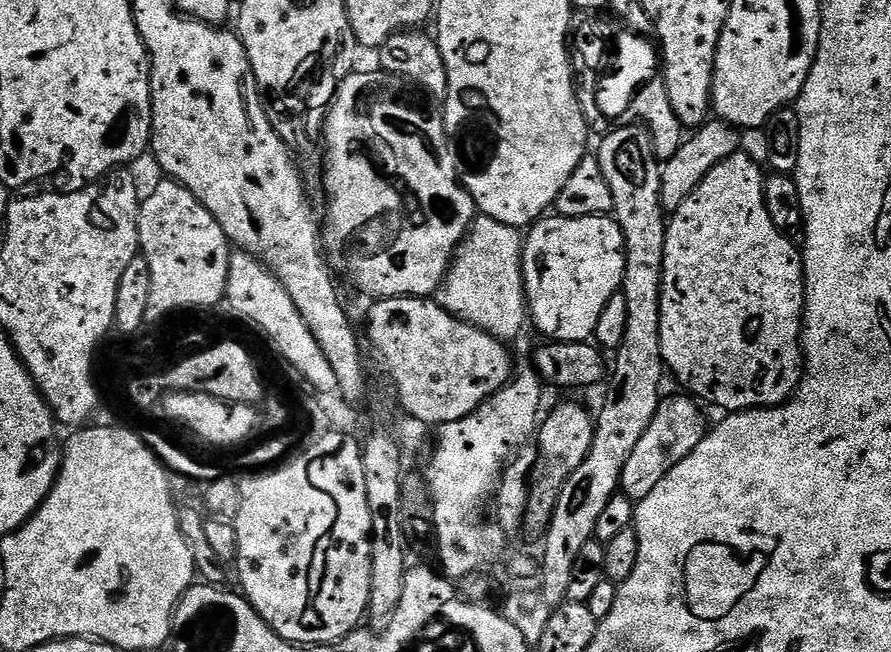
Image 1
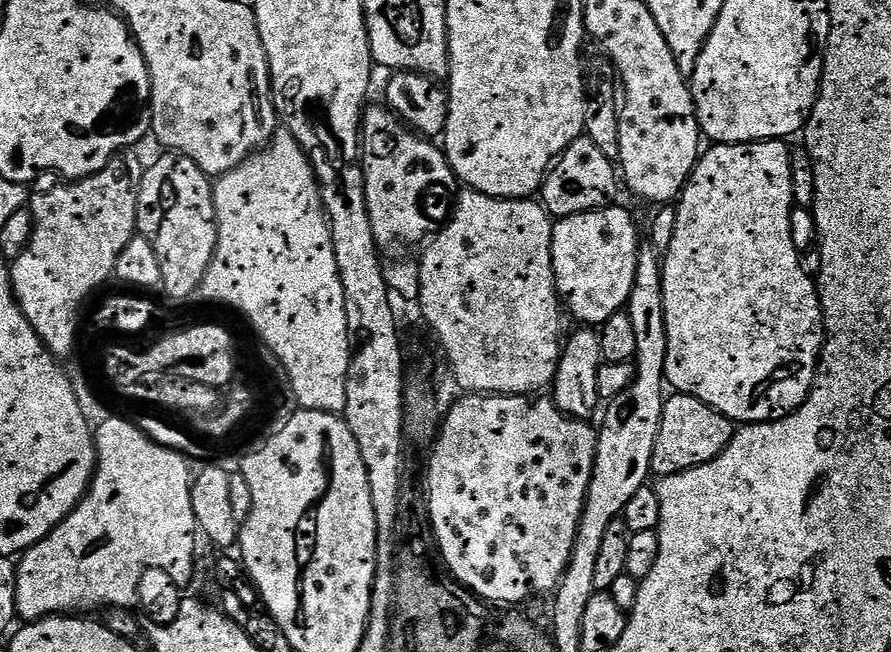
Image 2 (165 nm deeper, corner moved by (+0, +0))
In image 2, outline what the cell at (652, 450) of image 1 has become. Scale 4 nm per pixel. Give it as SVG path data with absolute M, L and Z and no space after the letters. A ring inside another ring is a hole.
M669 395L664 402L658 442L654 446L653 473L660 478L673 476L718 458L718 454L722 454L722 450L726 450L732 441L733 431L733 421L725 418L718 410L706 406L706 402L693 396Z

